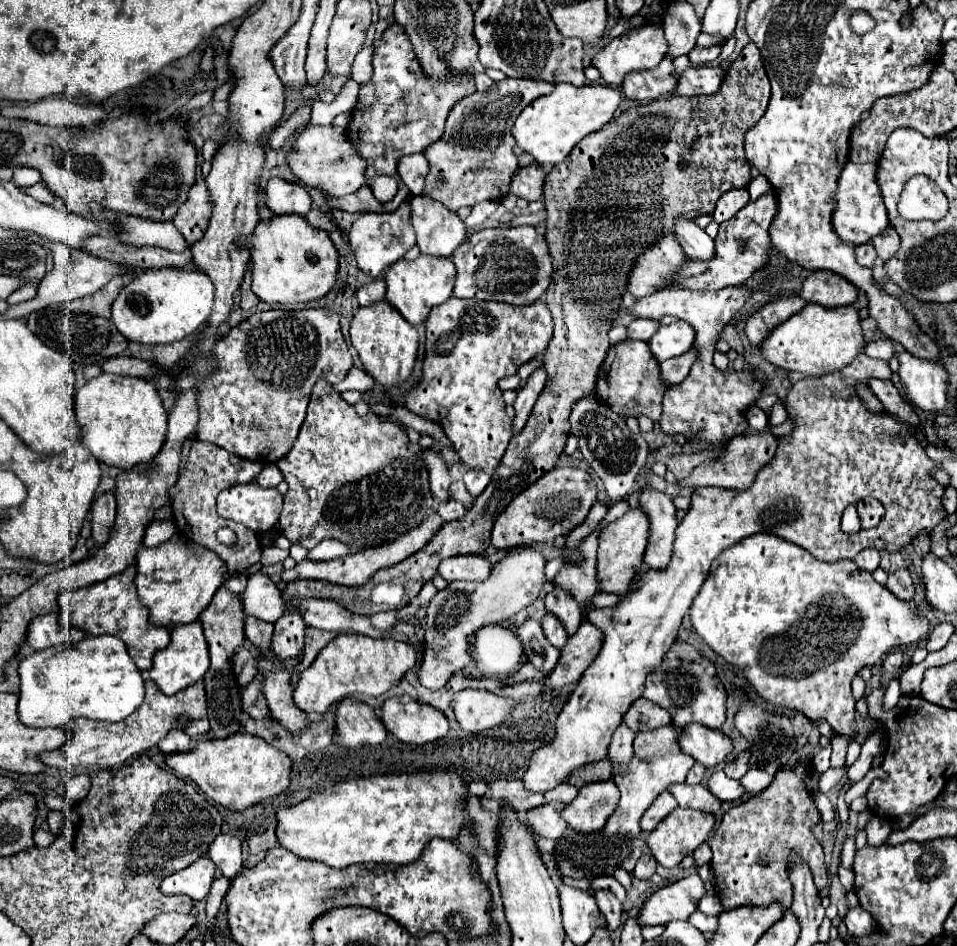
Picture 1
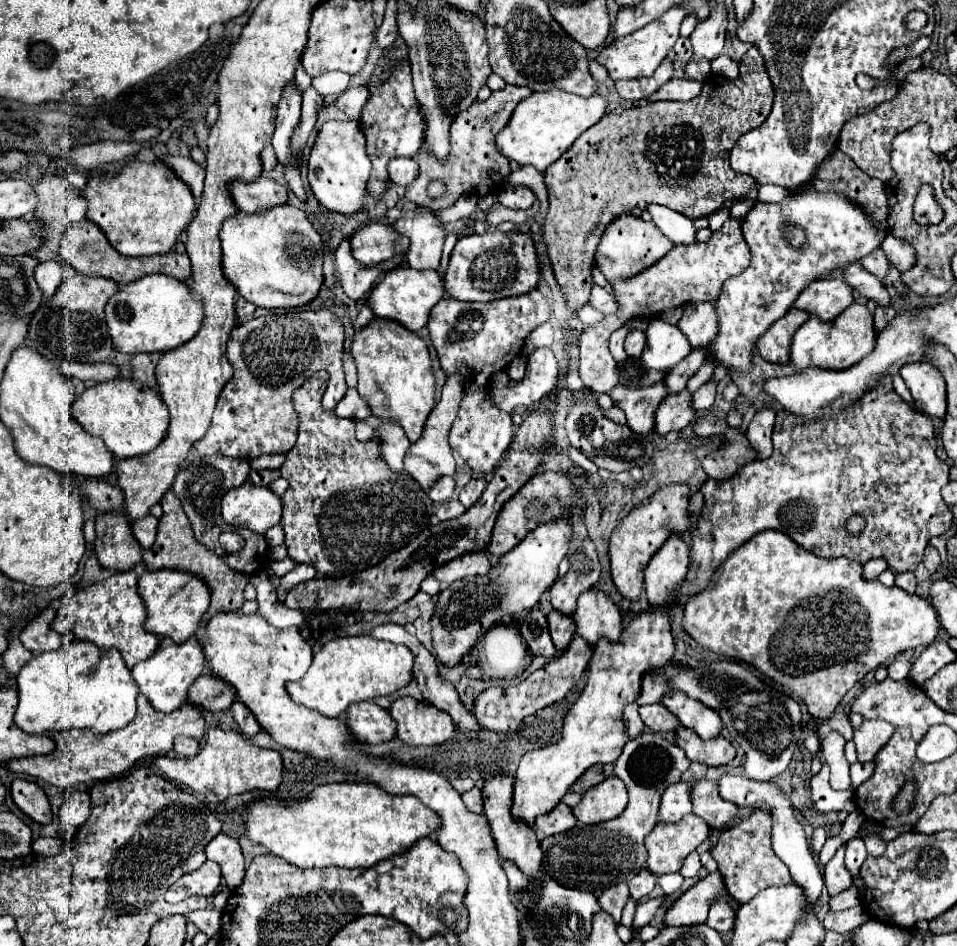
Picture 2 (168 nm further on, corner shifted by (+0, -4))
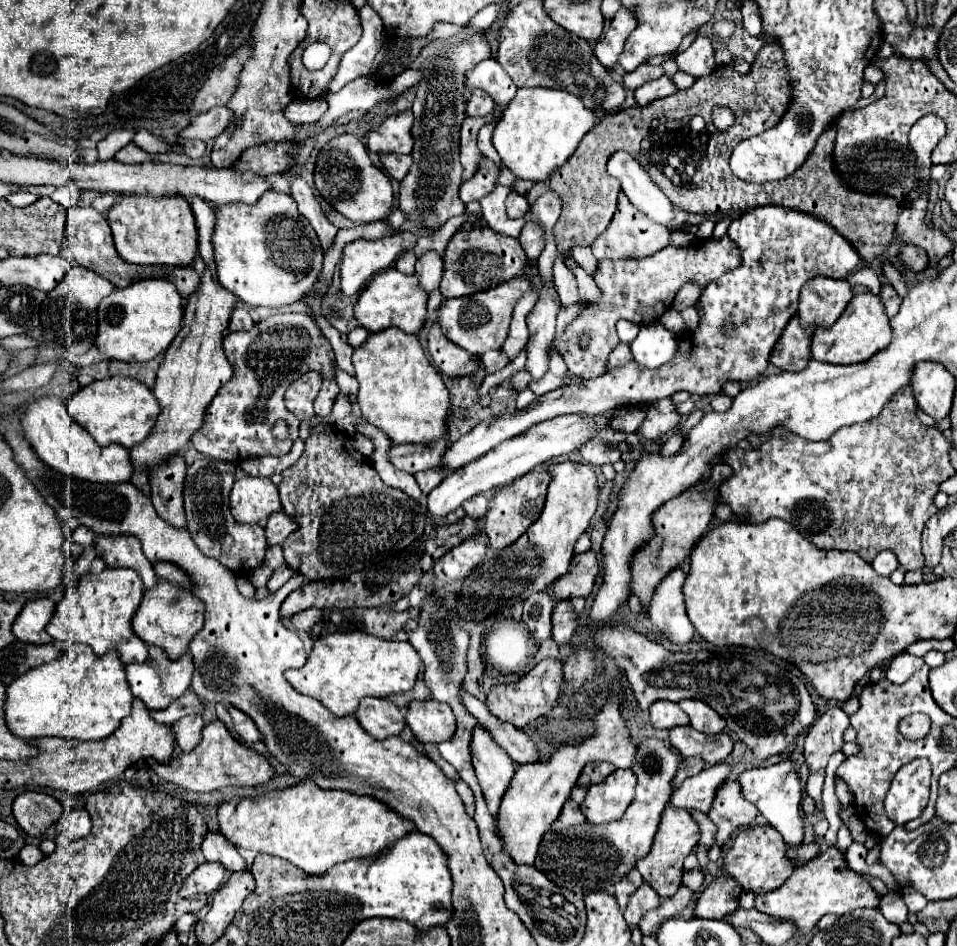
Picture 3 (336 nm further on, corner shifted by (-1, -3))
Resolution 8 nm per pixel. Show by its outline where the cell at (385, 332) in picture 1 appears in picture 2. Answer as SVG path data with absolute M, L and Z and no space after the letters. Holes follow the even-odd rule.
M373 319L355 333L351 355L359 373L357 391L371 405L371 413L381 419L393 419L405 429L409 441L415 443L421 437L425 419L435 405L435 379L425 341L413 331L401 327L397 321Z

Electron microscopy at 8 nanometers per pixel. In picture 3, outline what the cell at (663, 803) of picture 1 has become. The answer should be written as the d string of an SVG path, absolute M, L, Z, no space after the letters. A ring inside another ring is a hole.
M726 762L704 768L702 774L686 778L686 782L672 794L670 804L676 808L696 808L708 812L718 788L732 776L732 770L732 764Z

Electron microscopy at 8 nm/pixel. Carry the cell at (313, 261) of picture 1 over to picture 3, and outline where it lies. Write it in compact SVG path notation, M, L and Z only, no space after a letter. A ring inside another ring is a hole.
M268 190L256 204L234 202L216 208L216 224L212 234L214 262L220 284L236 294L246 306L286 306L302 298L306 290L318 280L322 268L322 250L318 250L318 236L310 230L310 222L298 214L296 202L290 194Z

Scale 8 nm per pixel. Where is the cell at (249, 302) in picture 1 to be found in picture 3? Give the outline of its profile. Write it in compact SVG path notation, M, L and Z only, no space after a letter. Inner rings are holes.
M236 308L236 310L232 312L230 324L228 324L228 332L248 330L248 328L252 328L252 326L254 326L254 322L252 322L252 318L250 318L248 310L246 310L246 308Z

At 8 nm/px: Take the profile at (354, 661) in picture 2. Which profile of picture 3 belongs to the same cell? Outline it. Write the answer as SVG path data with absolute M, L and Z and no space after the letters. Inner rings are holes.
M346 632L316 640L306 664L298 670L286 670L286 678L298 692L322 702L334 716L350 716L366 696L386 698L412 690L420 666L422 660L410 642L384 640L366 632Z

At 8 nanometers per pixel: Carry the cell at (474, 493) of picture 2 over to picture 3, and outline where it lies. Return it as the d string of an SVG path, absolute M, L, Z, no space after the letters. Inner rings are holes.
M484 494L474 496L474 498L470 498L470 502L464 502L462 508L466 510L468 516L476 518L478 522L482 522L484 516L486 516L486 512L488 512L488 498Z

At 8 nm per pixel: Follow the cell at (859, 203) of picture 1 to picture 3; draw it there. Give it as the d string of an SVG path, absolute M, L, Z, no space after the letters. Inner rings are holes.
M760 206L754 210L748 210L740 218L732 220L728 232L732 242L740 248L740 266L732 272L724 274L716 282L710 282L702 296L700 296L700 320L698 328L694 332L684 332L684 336L678 340L678 350L666 366L658 369L647 369L638 366L638 362L628 362L626 366L620 366L618 370L610 370L598 378L586 380L582 384L570 384L556 388L544 396L538 398L538 402L532 402L530 406L516 410L514 414L504 414L498 418L490 418L480 422L476 428L472 428L466 436L462 436L458 442L450 444L446 452L442 454L442 470L456 470L480 456L484 456L488 450L496 448L500 442L514 438L522 432L526 432L530 426L562 416L562 414L606 414L612 408L628 406L628 404L650 404L660 398L670 398L674 392L686 390L690 394L698 396L712 396L722 390L722 384L728 380L754 380L758 378L770 364L770 352L778 338L782 336L786 324L790 318L798 312L798 294L800 288L814 276L826 276L826 278L846 278L858 264L858 252L852 250L852 246L842 238L832 226L822 224L822 220L812 218L810 214L802 214L790 208L782 206Z

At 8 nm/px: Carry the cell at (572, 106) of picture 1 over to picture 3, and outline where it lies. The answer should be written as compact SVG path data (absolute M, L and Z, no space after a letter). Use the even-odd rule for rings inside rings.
M518 88L514 100L502 112L492 144L502 164L520 180L544 182L578 148L580 140L596 126L592 110L582 106L574 94L556 88Z

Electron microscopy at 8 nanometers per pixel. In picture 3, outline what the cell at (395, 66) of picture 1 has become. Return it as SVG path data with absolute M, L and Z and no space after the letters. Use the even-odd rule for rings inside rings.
M402 112L386 118L372 134L368 134L368 150L374 154L380 152L396 152L396 154L410 154L412 150L412 114Z

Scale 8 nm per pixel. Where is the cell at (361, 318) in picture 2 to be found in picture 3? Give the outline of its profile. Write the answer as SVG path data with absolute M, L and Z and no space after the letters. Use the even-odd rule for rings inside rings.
M356 326L352 332L348 332L348 336L346 336L346 344L350 344L350 346L356 350L358 346L362 346L362 342L366 342L368 336L370 336L370 332L368 332L366 328Z

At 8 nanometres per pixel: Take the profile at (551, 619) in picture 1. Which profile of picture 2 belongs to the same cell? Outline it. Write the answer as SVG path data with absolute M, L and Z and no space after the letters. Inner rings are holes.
M551 611L547 615L547 621L549 621L549 633L551 633L551 639L557 647L557 651L565 651L571 643L571 639L575 637L575 627L573 627L573 619L567 617L567 615L561 615L557 611Z

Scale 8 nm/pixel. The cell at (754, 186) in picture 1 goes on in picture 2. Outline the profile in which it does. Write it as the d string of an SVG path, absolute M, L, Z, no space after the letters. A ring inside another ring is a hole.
M744 199L743 201L736 202L730 208L730 218L739 219L746 216L747 212L754 207L756 201Z

